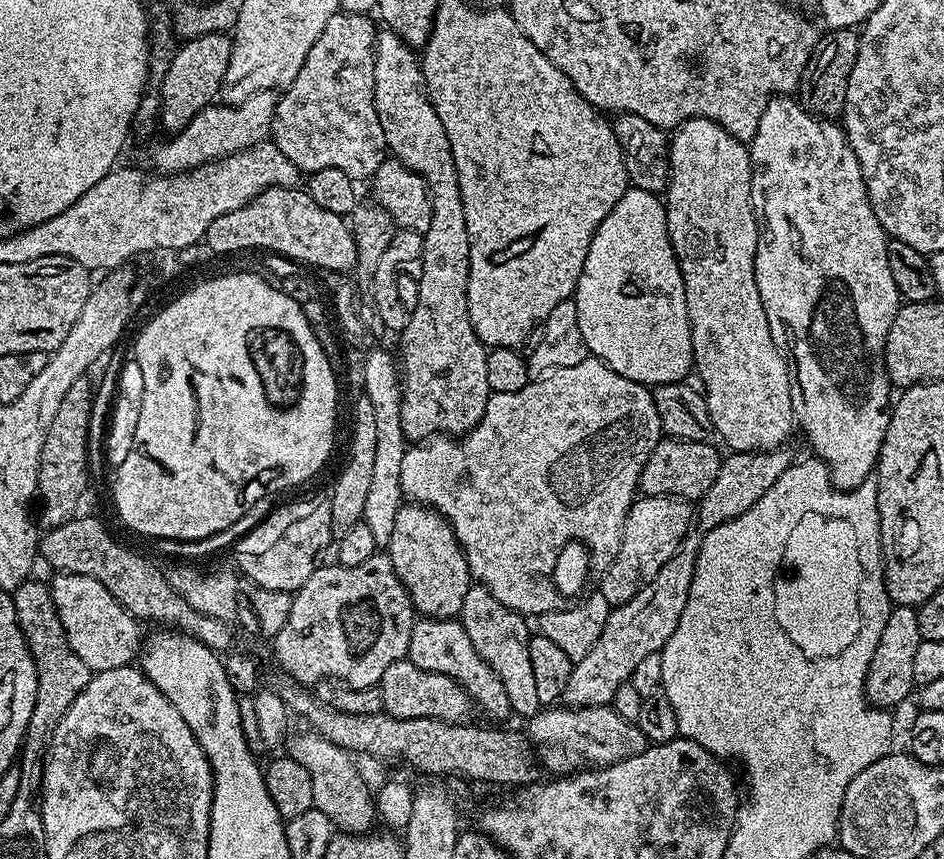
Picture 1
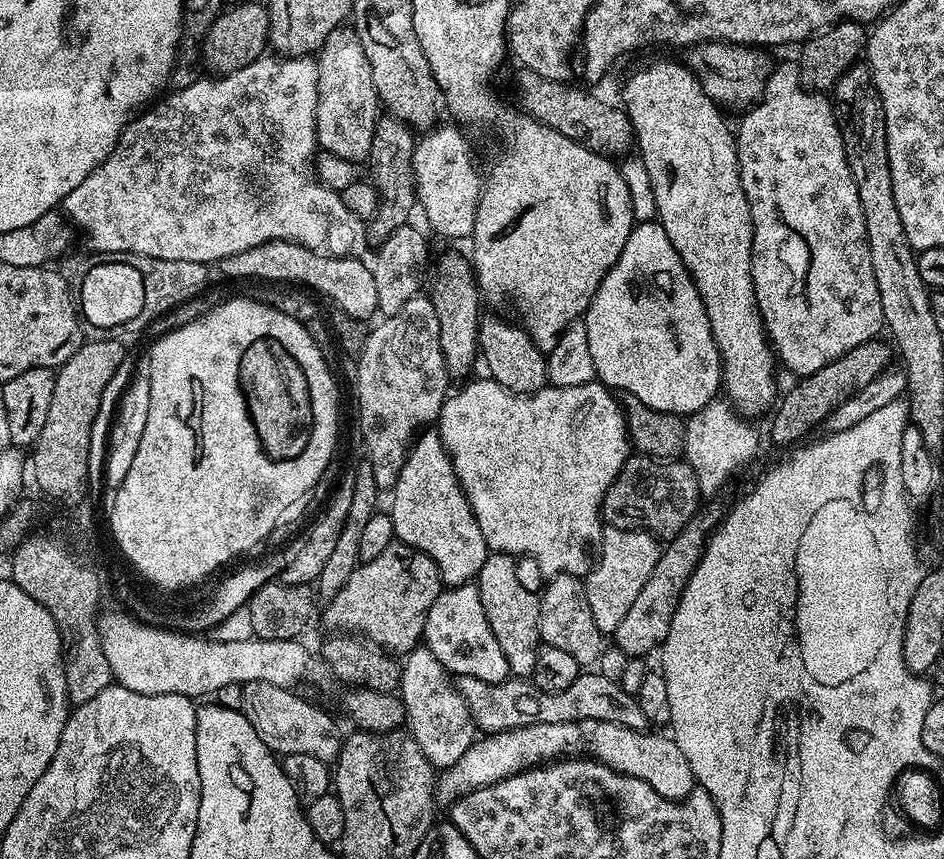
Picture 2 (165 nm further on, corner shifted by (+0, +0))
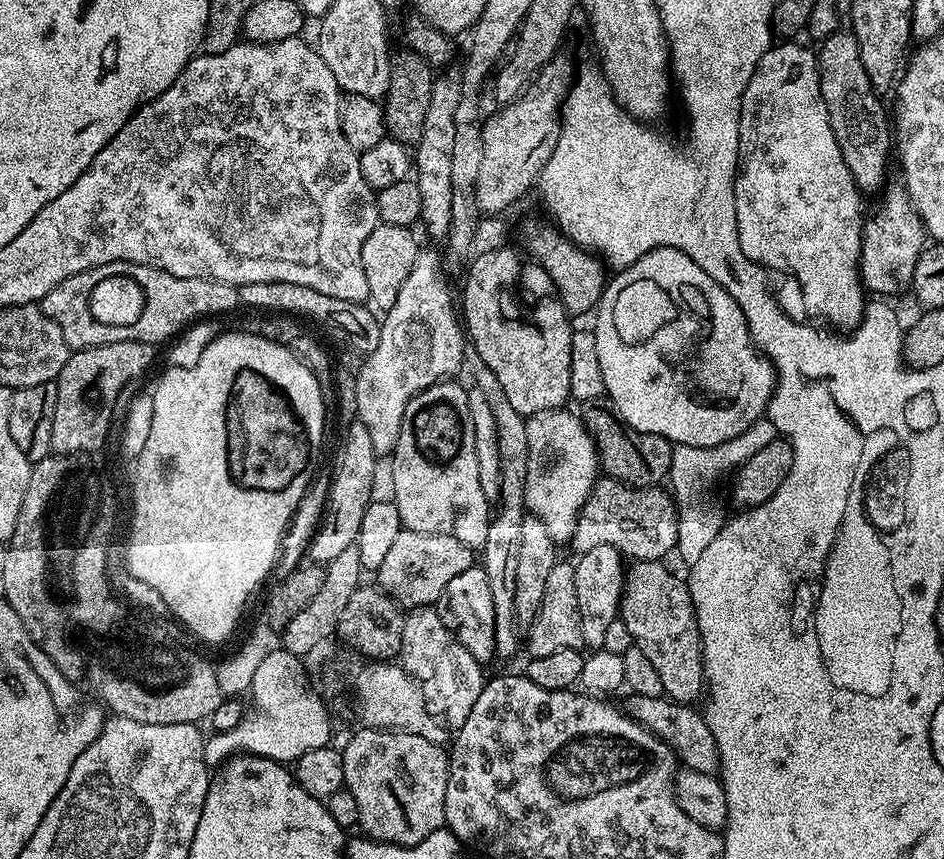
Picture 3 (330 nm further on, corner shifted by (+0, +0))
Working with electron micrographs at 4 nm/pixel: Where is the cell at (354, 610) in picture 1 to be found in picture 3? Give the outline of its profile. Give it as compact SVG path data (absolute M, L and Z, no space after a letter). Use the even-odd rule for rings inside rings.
M401 527L394 547L386 554L386 562L382 562L380 569L375 572L374 580L380 591L391 596L401 609L427 608L439 601L446 586L450 586L450 581L458 578L462 570L474 567L472 556L473 549L458 542L458 538L450 538L446 534L415 532Z

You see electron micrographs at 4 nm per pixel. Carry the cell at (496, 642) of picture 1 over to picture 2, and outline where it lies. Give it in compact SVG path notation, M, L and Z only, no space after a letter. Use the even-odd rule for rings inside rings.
M489 551L474 583L482 596L482 610L486 610L486 622L490 622L490 630L494 630L498 646L502 646L502 654L506 654L509 673L516 678L528 678L534 670L534 662L538 662L542 647L540 597L520 581L516 564L517 557L509 556L506 552Z

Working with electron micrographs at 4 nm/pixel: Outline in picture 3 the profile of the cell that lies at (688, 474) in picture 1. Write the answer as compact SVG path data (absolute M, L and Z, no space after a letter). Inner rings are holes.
M604 478L593 488L588 501L576 519L576 532L572 535L570 548L576 554L586 550L594 550L594 546L614 546L620 555L629 561L665 559L664 555L676 548L679 532L679 518L677 504L667 491L660 486L633 486L628 482L621 482L615 478Z

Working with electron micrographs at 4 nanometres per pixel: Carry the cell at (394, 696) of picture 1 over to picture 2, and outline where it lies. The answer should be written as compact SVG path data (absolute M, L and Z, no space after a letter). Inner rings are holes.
M584 670L566 690L542 690L528 678L509 678L502 682L482 682L482 678L457 676L454 680L457 690L462 694L466 706L481 733L505 732L531 724L553 724L554 722L578 722L597 720L614 722L618 726L638 728L649 727L642 706L638 706L635 696L626 694L622 686L610 678L602 678L595 670Z

